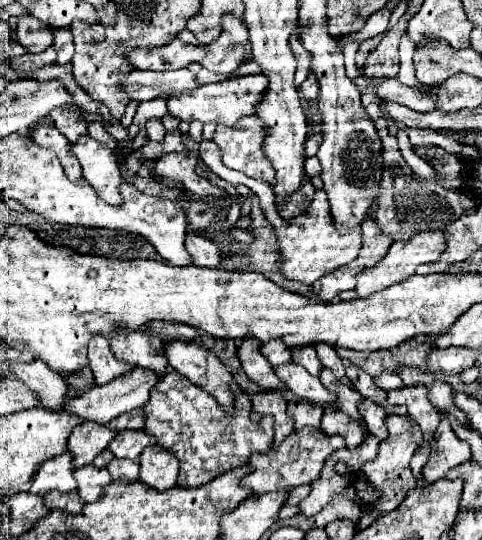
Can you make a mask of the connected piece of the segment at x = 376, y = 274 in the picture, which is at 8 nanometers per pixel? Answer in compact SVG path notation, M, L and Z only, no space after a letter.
M427 230L427 232L419 232L419 234L411 236L409 240L395 240L391 244L387 256L377 266L373 266L373 268L361 272L361 276L357 276L357 288L355 288L357 296L365 298L369 294L389 288L391 284L405 282L409 276L413 276L417 272L417 266L435 262L439 258L439 254L445 250L445 244L447 244L447 234L443 230Z

